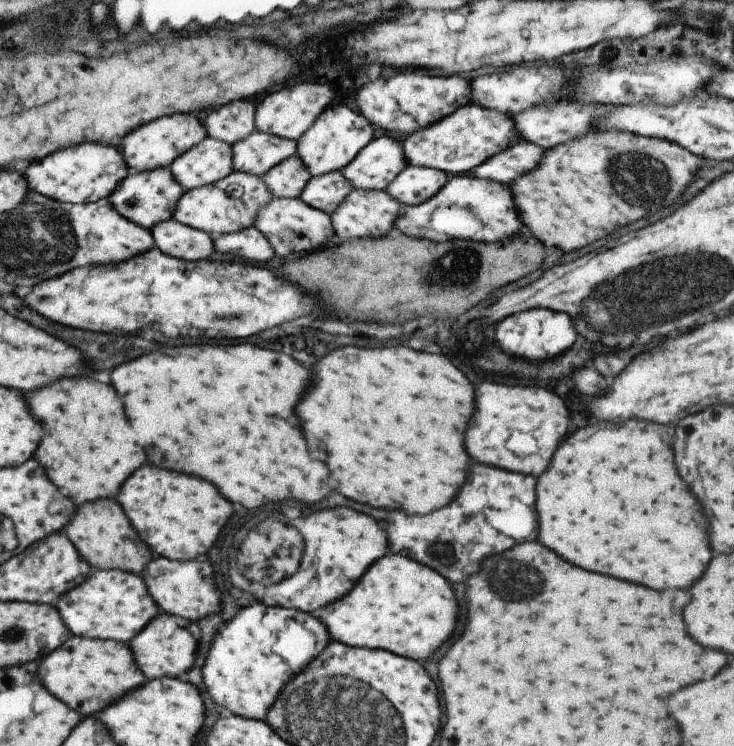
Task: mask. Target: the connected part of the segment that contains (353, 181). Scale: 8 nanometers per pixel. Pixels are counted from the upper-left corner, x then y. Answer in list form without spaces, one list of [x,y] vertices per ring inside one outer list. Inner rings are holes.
[[[384,135],[365,146],[341,171],[354,189],[384,191],[407,166],[402,142]]]

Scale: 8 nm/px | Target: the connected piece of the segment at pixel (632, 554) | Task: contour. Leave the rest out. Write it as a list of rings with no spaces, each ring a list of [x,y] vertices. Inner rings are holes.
[[[626,420],[622,424],[596,422],[576,430],[554,454],[552,466],[538,478],[540,542],[584,570],[630,580],[654,590],[690,588],[704,574],[708,560],[712,560],[712,551],[708,550],[710,534],[702,504],[678,476],[672,440],[670,426],[644,420]]]

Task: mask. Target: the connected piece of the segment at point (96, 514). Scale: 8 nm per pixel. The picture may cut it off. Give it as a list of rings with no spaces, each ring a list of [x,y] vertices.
[[[110,498],[82,504],[62,532],[77,548],[80,556],[93,566],[94,570],[120,569],[140,575],[146,565],[156,557],[156,554],[138,538],[136,530],[130,526],[124,510],[118,506],[118,502],[110,500]]]

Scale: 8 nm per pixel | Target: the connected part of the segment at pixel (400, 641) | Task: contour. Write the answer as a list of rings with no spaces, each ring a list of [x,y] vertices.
[[[401,553],[388,554],[377,562],[346,596],[321,608],[316,616],[329,628],[334,641],[351,647],[384,648],[414,660],[430,658],[456,628],[458,602],[450,582]]]

